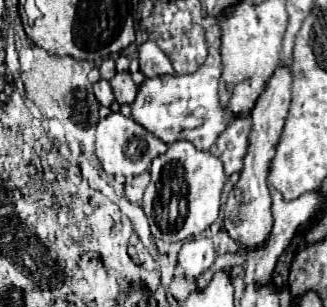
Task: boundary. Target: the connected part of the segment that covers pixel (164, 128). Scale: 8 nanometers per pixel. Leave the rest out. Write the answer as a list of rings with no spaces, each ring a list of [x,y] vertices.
[[[219,24],[207,28],[207,42],[209,42],[209,56],[205,64],[187,76],[155,76],[147,78],[137,92],[135,102],[131,104],[131,118],[137,124],[143,124],[149,132],[159,136],[165,144],[175,140],[191,140],[197,148],[209,150],[215,140],[225,132],[229,126],[233,112],[223,108],[219,102],[219,76],[221,76],[221,30]]]

